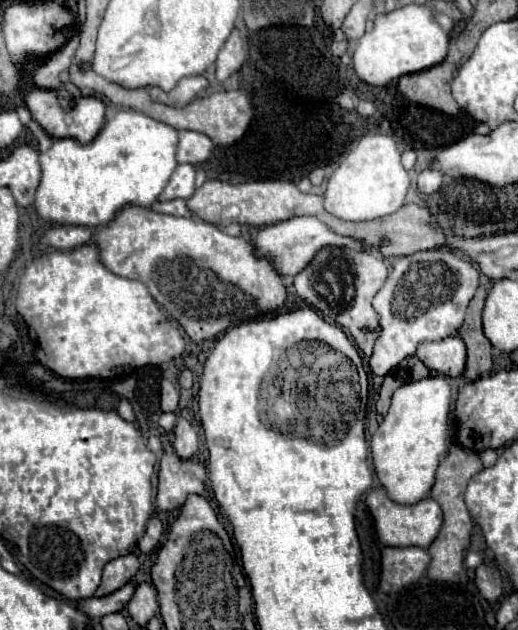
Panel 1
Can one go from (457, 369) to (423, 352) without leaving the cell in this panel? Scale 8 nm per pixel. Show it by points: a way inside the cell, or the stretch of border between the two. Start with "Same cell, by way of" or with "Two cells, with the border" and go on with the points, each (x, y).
Same cell, by way of (453, 365)

